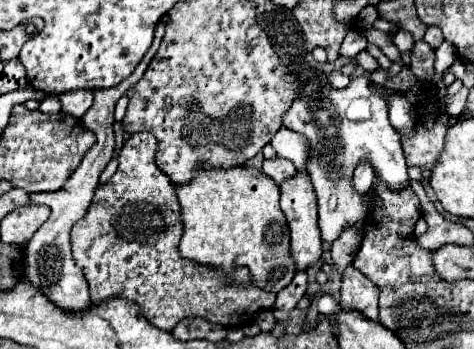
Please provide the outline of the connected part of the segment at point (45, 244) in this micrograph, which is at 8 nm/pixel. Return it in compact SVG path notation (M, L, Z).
M162 21L156 25L156 33L154 33L154 43L148 49L148 53L144 55L144 59L140 61L140 65L134 69L134 73L124 79L120 85L116 85L116 89L98 89L94 91L94 105L92 109L88 109L88 113L82 117L82 123L86 129L92 129L92 133L96 133L96 143L90 147L90 151L84 155L80 167L76 169L76 173L72 173L72 177L64 183L62 189L58 189L56 193L32 193L32 201L40 203L40 205L48 205L52 209L52 215L48 217L48 221L42 225L42 229L38 229L36 237L32 237L32 241L28 243L26 251L24 251L24 269L26 269L26 277L44 291L46 297L50 297L56 305L60 305L62 309L68 311L82 311L90 307L90 295L88 295L88 283L84 279L84 273L76 267L76 263L72 261L72 251L70 251L70 229L76 221L80 221L92 201L92 195L98 187L98 179L100 173L104 171L104 167L110 163L110 159L114 157L114 147L116 147L116 137L112 131L114 125L114 107L116 101L130 89L134 87L140 77L144 75L148 63L152 61L154 53L160 47L160 41L165 34L165 24Z

